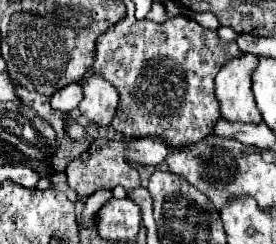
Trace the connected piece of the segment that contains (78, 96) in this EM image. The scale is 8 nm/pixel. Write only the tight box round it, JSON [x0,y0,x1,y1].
[50,84,82,112]

